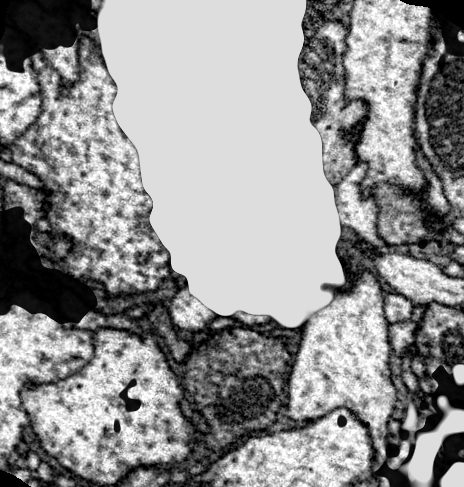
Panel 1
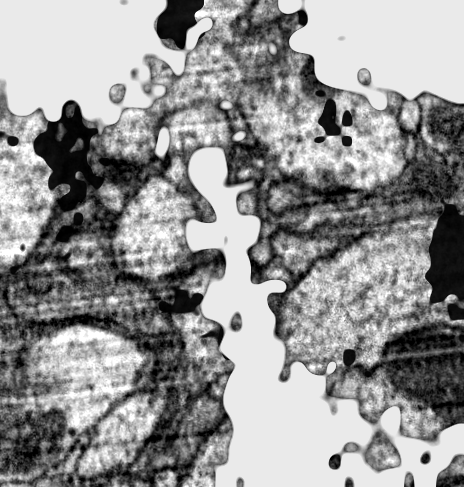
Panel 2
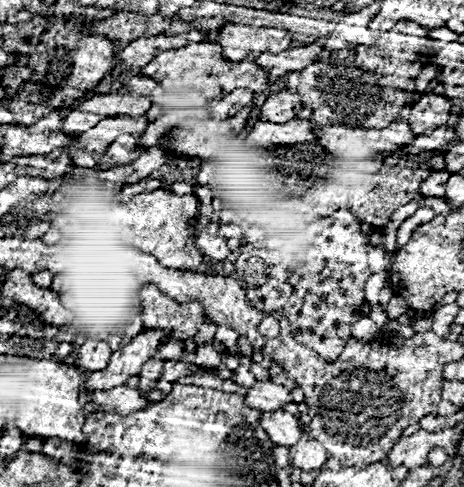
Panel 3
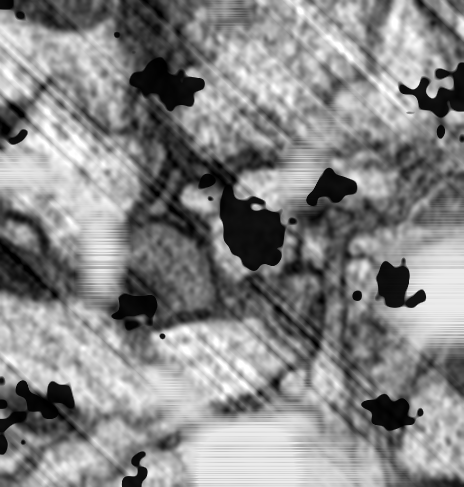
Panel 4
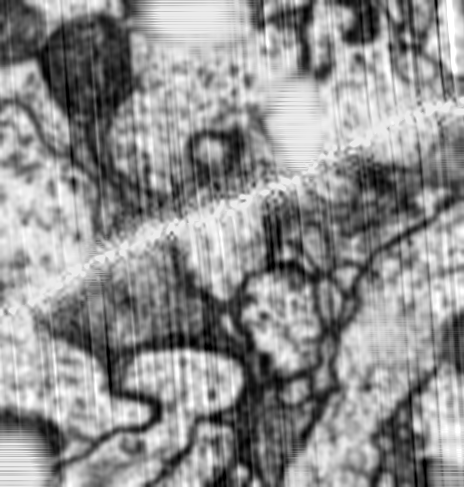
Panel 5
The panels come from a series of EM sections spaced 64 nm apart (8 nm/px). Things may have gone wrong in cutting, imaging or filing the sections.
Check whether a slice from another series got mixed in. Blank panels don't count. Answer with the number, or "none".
3

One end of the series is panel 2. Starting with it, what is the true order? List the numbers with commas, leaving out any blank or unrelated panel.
2, 5, 4, 1

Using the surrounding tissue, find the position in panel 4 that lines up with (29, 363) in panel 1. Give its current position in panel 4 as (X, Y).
(80, 80)

